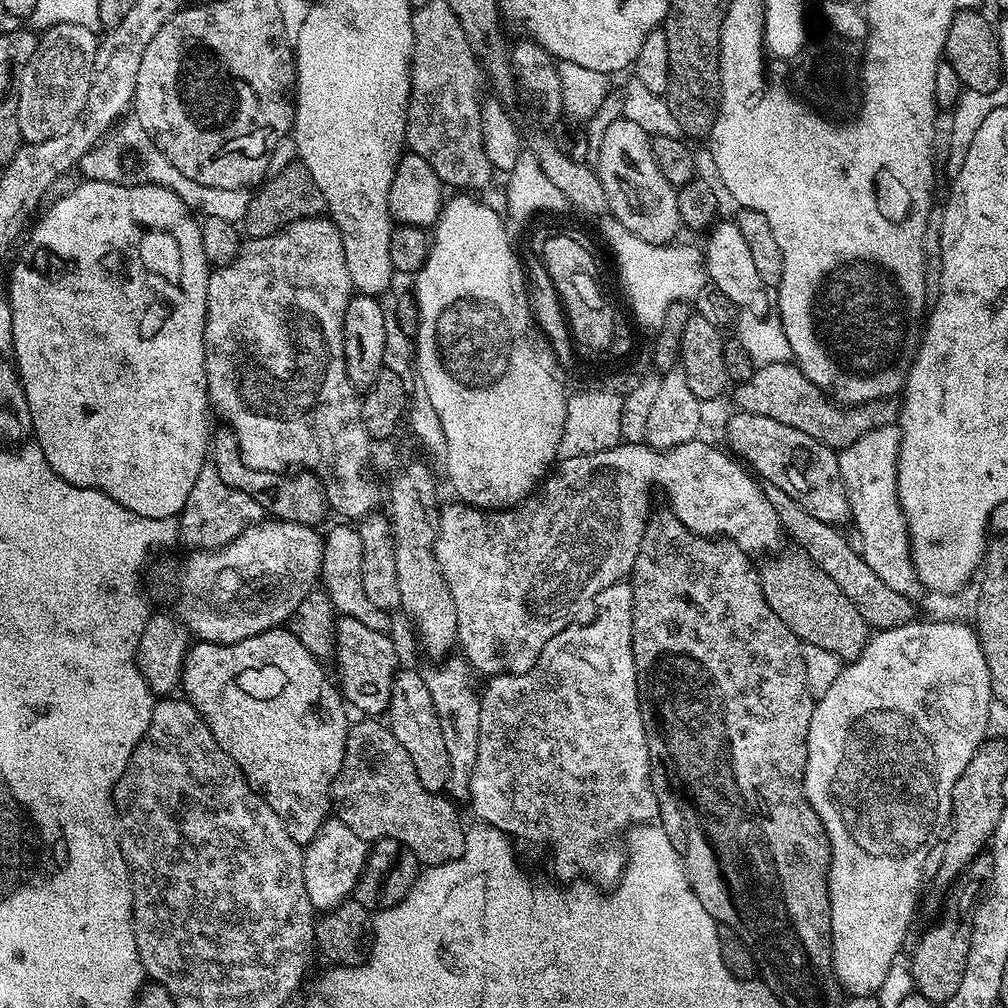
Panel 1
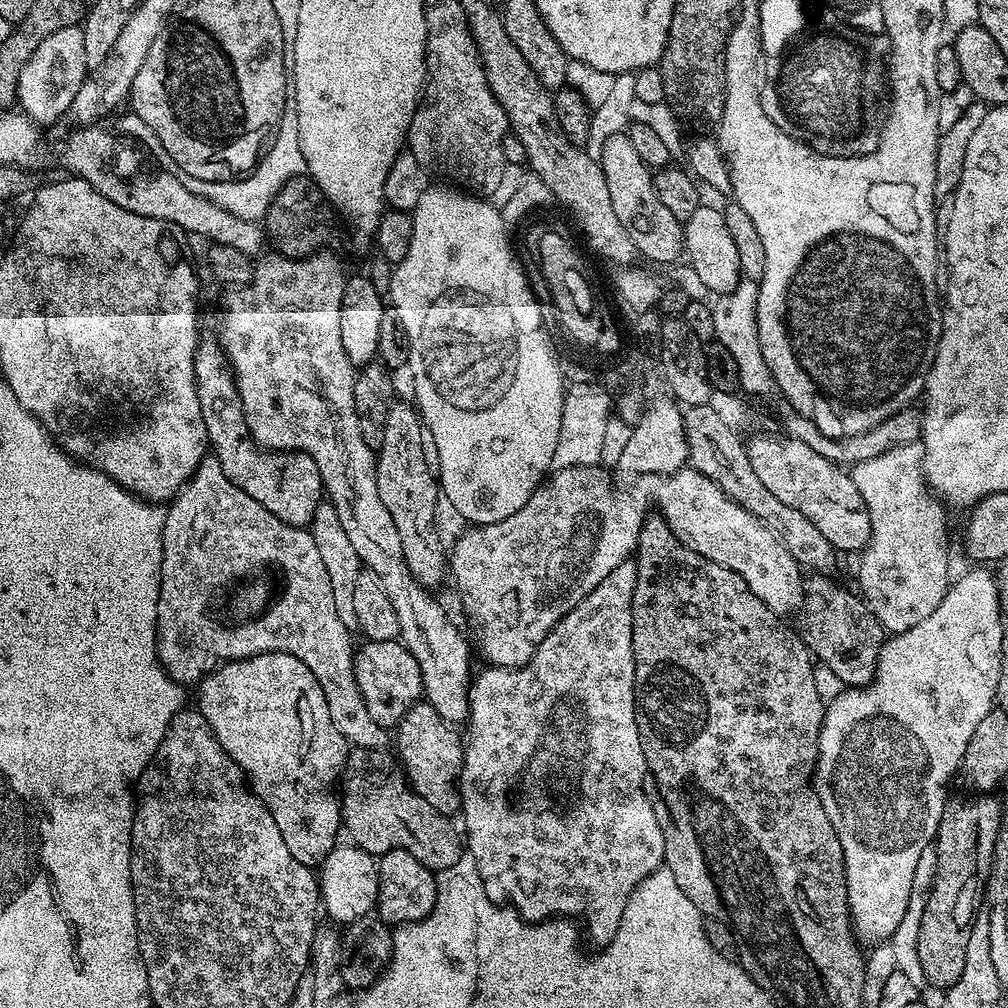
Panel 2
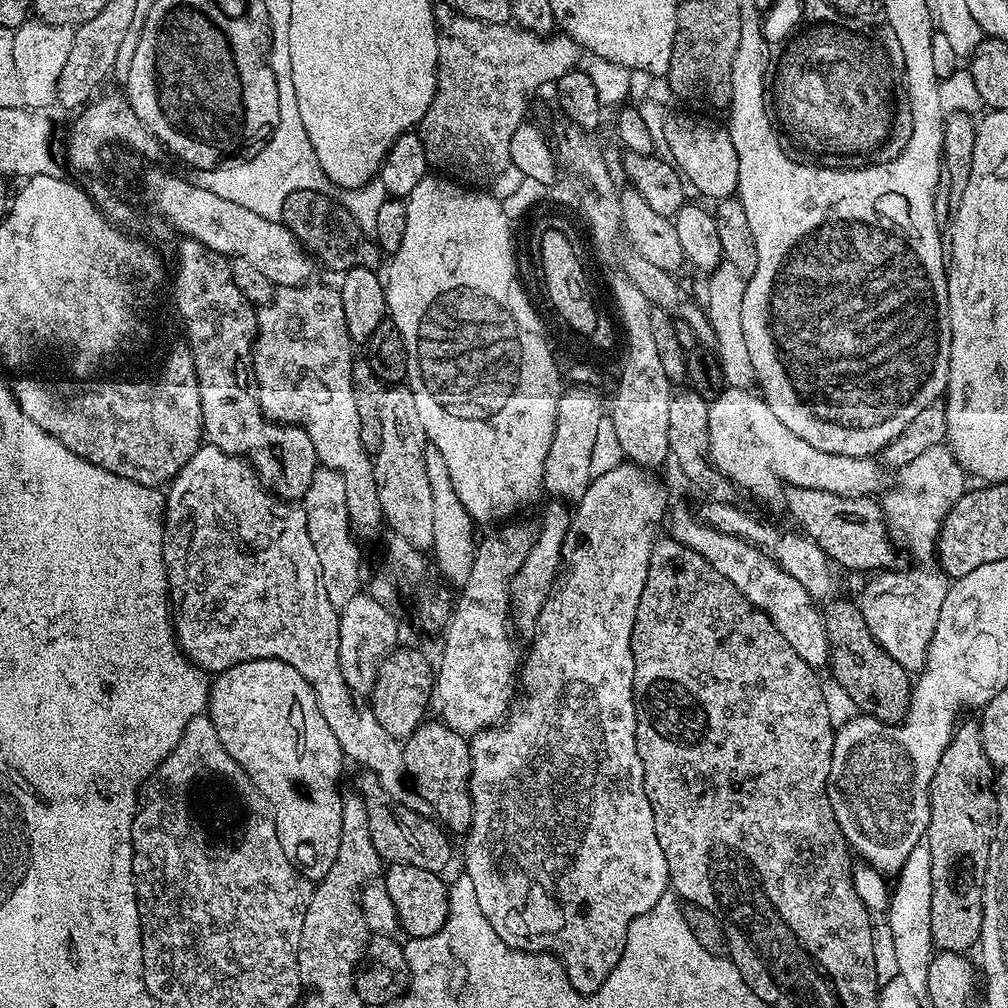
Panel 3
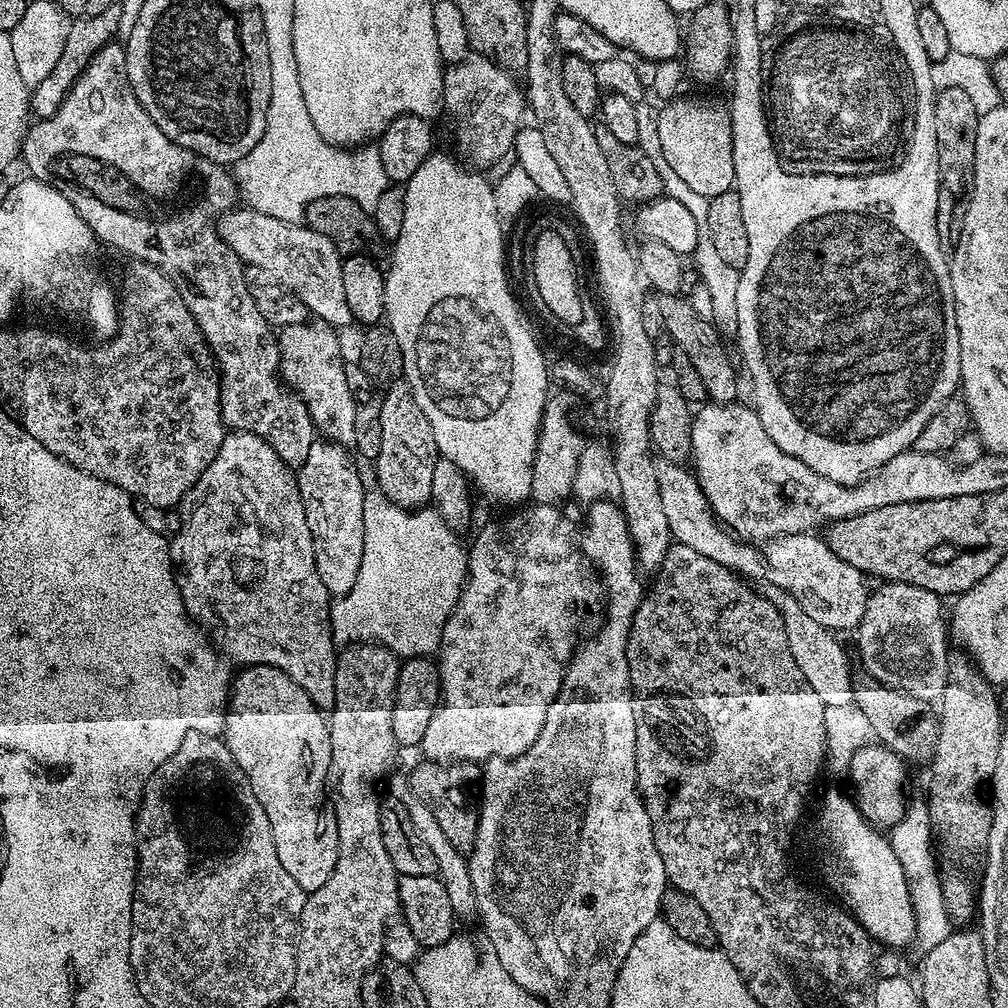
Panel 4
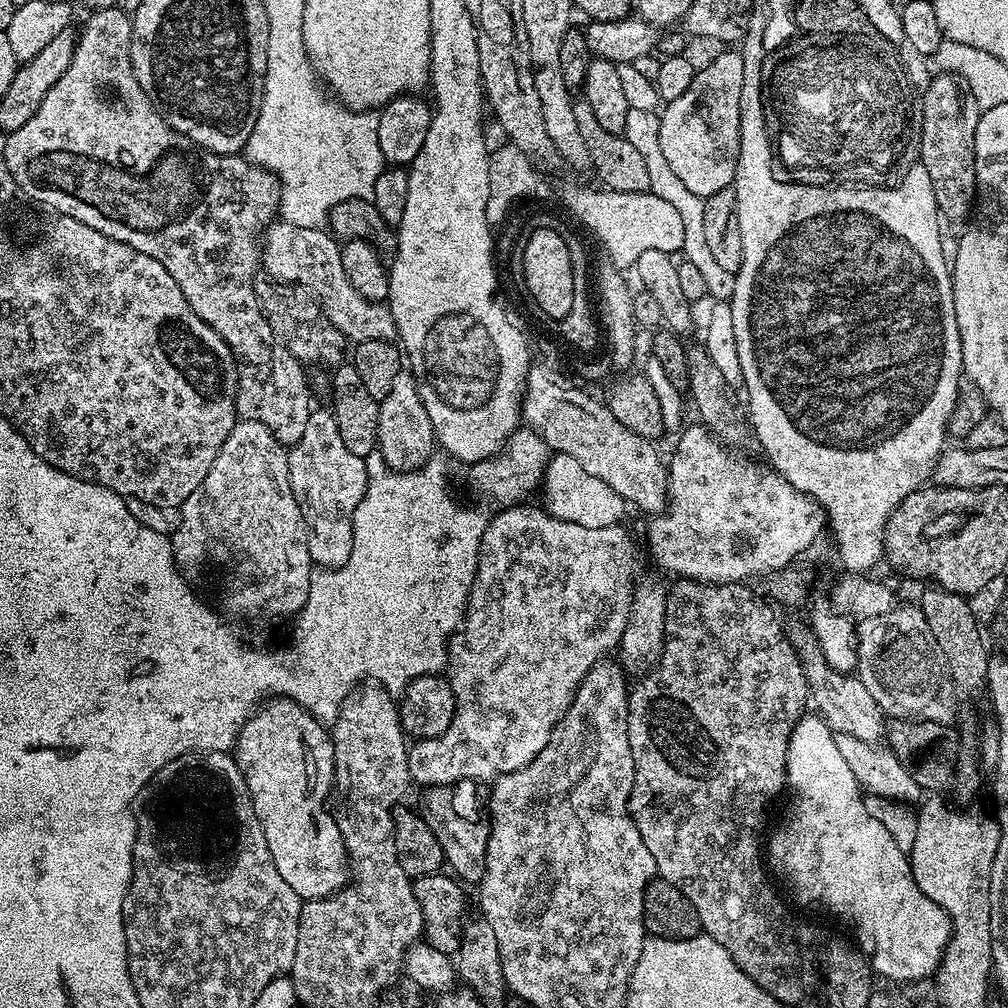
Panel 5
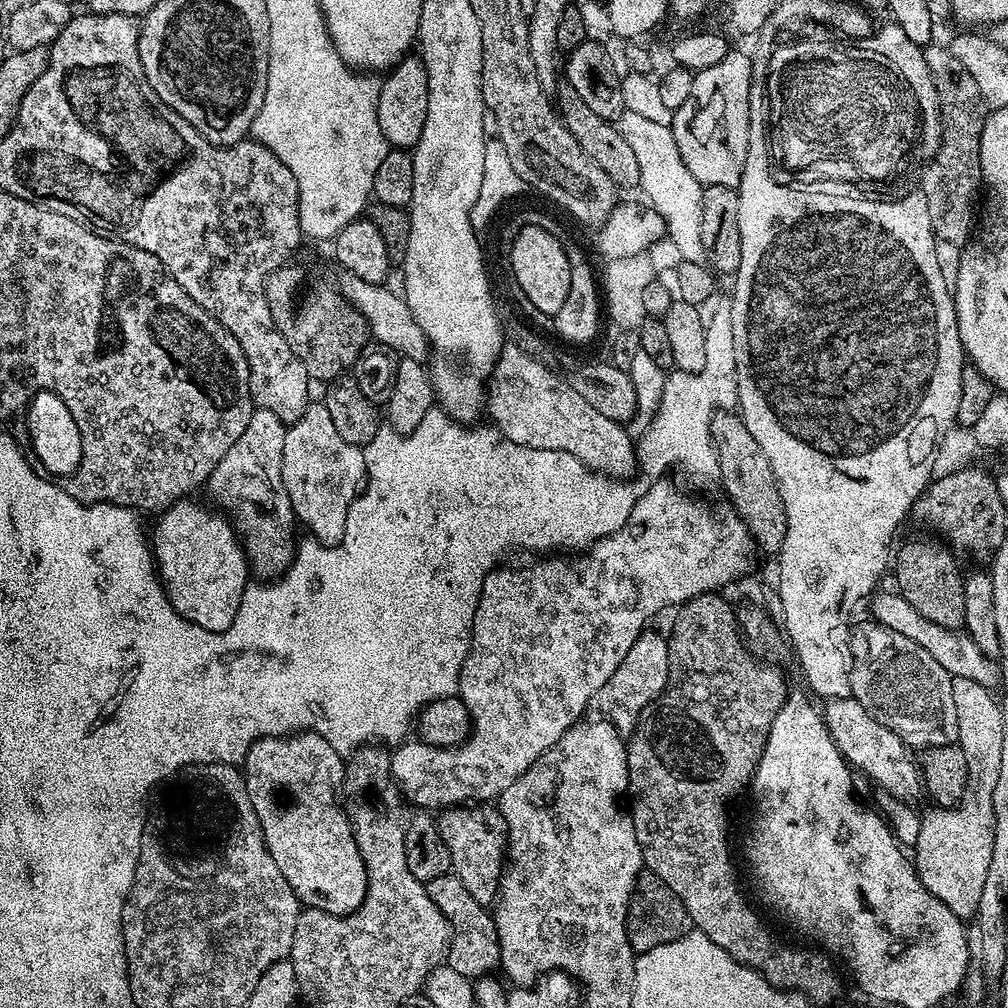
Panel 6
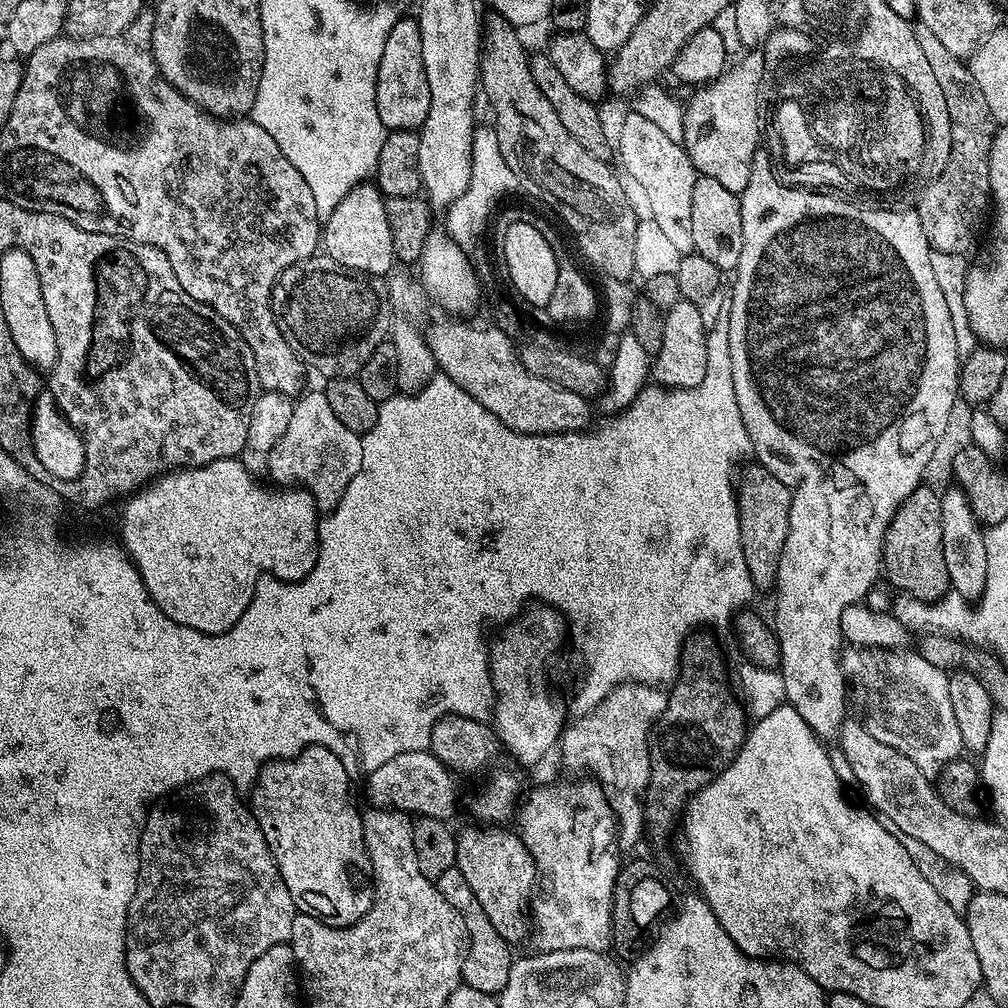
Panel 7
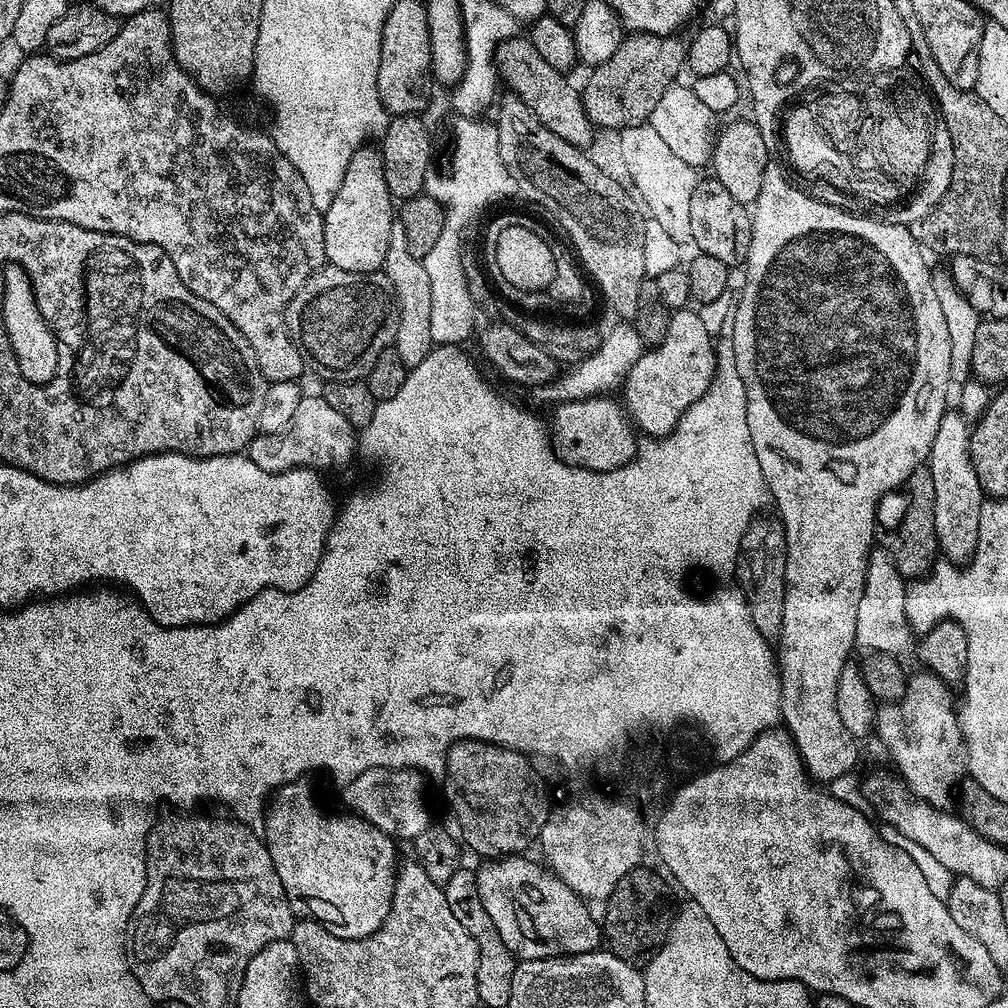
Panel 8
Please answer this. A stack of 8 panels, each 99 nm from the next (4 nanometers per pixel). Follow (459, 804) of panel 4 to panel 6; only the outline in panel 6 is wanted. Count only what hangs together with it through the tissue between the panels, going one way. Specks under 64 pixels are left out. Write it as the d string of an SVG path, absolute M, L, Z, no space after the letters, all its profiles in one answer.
M453 806L443 809L435 822L442 842L446 842L446 850L450 850L451 875L456 876L480 904L495 905L508 851L508 827L502 814L492 806Z

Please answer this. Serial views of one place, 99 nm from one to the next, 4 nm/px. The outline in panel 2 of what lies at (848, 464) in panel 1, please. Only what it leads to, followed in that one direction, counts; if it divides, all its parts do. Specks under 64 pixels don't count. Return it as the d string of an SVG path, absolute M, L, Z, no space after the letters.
M917 442L894 446L890 450L886 450L886 454L878 454L878 458L866 458L866 462L851 465L850 475L858 494L862 494L862 502L866 502L866 510L870 514L870 538L868 545L858 556L858 560L860 560L859 595L878 618L878 622L884 627L885 633L905 632L914 626L918 626L918 622L922 622L922 618L930 618L930 614L934 614L934 610L938 610L942 598L947 594L950 587L950 575L948 576L948 520L944 514L945 505L933 495L928 487L927 480L924 478L924 445Z

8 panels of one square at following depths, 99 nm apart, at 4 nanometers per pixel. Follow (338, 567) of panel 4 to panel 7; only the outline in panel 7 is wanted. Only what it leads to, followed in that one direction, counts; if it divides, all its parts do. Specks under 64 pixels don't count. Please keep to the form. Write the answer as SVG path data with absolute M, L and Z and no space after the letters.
M308 390L293 403L286 431L274 442L274 450L270 450L266 476L276 486L303 488L316 499L317 509L327 514L338 506L342 494L346 494L346 486L350 486L361 466L361 433L338 422L323 390Z

